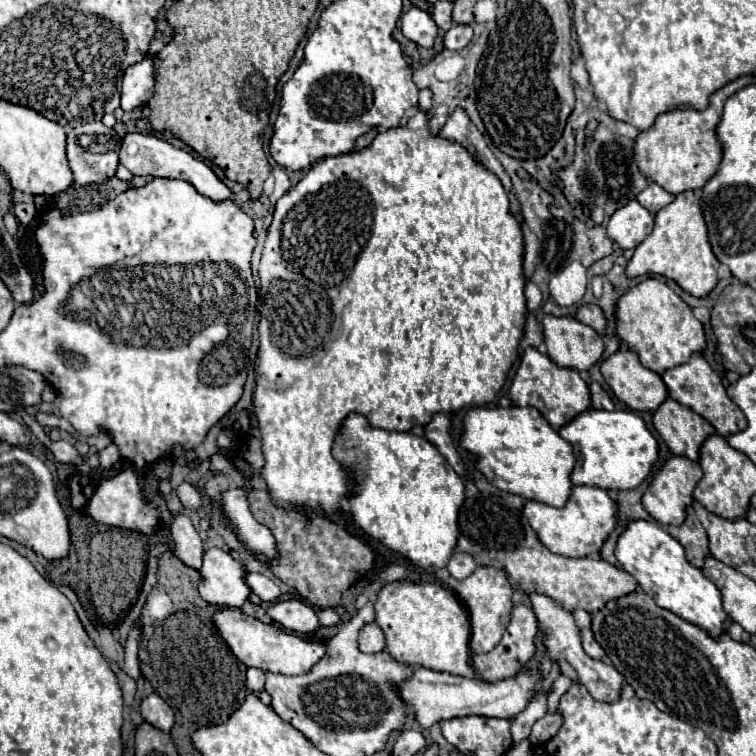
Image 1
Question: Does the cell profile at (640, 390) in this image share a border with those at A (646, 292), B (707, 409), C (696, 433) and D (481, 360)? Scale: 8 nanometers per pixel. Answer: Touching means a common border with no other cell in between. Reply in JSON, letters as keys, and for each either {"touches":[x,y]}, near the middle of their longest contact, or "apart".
{"A":{"touches":[640,361]},"B":{"touches":[665,385]},"C":{"touches":[661,403]},"D":"apart"}

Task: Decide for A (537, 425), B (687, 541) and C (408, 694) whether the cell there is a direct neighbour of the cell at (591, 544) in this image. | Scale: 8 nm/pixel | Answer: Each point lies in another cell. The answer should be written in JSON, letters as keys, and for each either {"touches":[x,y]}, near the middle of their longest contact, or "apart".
{"A":{"touches":[549,504]},"B":"apart","C":"apart"}

